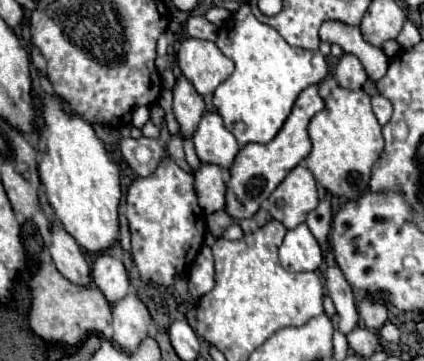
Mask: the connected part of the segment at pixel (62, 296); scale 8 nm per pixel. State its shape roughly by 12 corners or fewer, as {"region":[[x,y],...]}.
{"region":[[43,261],[29,281],[29,327],[75,345],[111,323],[97,287]]}

